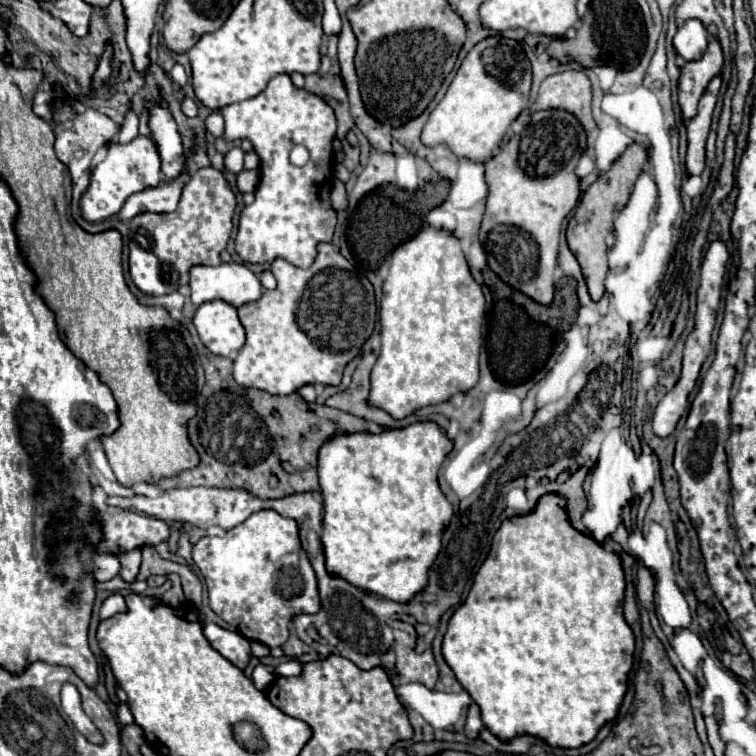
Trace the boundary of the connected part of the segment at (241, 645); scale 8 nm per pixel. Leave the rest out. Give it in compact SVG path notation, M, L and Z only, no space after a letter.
M199 613L199 621L203 623L203 635L211 643L211 647L217 649L225 659L229 659L239 669L245 669L245 665L251 657L249 641L243 635L239 635L237 631L227 631L227 629L211 623L205 617L205 613Z

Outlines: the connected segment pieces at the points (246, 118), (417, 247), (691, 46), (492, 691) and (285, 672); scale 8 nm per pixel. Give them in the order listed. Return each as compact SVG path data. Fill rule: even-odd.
M277 75L269 81L267 89L261 91L257 97L231 103L223 107L221 113L225 117L225 135L223 135L225 141L237 141L245 137L253 143L253 149L261 159L261 165L259 165L261 179L255 189L255 201L251 205L245 205L239 215L239 227L235 235L237 255L243 261L255 263L255 265L271 263L277 257L281 257L301 269L311 267L311 263L317 257L317 245L331 241L335 223L337 223L337 213L329 197L331 189L327 189L333 177L333 163L335 163L335 153L331 143L335 139L337 121L335 121L333 109L321 97L311 95L305 89L295 89L289 75ZM295 145L305 145L309 151L309 161L303 167L295 167L289 163L289 151Z
M423 227L415 239L397 247L389 259L389 275L383 283L379 309L381 353L371 371L369 405L387 411L393 419L403 419L417 409L449 401L455 393L465 393L479 379L481 325L485 315L485 297L471 277L461 243L439 229Z
M697 19L683 23L683 27L673 37L675 53L681 55L685 61L697 61L705 53L707 43L709 43L709 33Z
M545 495L539 499L537 509L531 511L529 515L523 517L513 517L501 523L499 531L495 533L489 557L481 565L479 573L475 575L473 587L465 599L465 603L453 613L447 633L443 637L443 657L451 671L455 673L457 681L461 687L471 695L473 703L479 705L481 709L481 719L485 727L499 737L501 741L511 741L513 737L519 735L529 735L535 739L545 741L549 747L561 747L561 749L577 749L589 741L595 739L599 729L613 721L619 713L621 701L627 693L627 675L633 665L633 649L635 649L635 639L629 629L629 625L623 619L623 591L625 591L625 579L623 579L623 569L621 561L615 553L605 551L599 543L595 543L591 537L581 535L575 531L567 519L567 511L563 505L559 505L557 495Z
M293 659L293 661L287 661L287 663L281 663L281 665L277 665L275 669L273 669L273 673L277 675L277 677L291 677L291 675L299 675L301 673L301 663L297 661L297 659Z

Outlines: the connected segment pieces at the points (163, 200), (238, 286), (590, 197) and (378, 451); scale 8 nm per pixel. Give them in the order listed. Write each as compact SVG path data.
M181 173L173 183L163 183L161 187L151 187L141 193L135 193L127 199L127 203L119 211L121 221L129 221L141 213L171 213L179 203L179 195L183 185L191 179L191 173Z
M221 263L217 267L195 265L191 269L191 301L195 307L207 301L223 299L239 309L243 303L261 299L263 287L257 275L239 263Z
M629 145L623 155L613 163L613 167L601 175L583 195L573 219L569 221L567 227L567 243L571 253L577 257L589 295L593 301L599 301L605 293L605 277L607 277L607 237L613 231L613 221L615 217L621 213L621 209L625 207L631 189L637 181L637 177L643 171L643 165L647 163L647 149L643 145Z
M427 421L405 429L385 429L381 435L335 435L319 451L319 483L325 503L323 553L327 573L349 581L365 593L375 593L395 603L411 601L427 587L427 569L441 551L441 535L453 517L453 507L439 489L437 473L453 443L445 431Z

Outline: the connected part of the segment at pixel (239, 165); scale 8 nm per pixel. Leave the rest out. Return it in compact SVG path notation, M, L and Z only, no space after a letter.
M233 147L233 149L225 155L225 169L231 171L231 173L243 171L243 149Z

